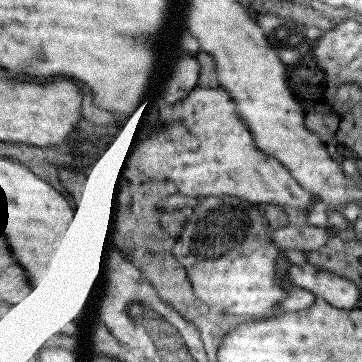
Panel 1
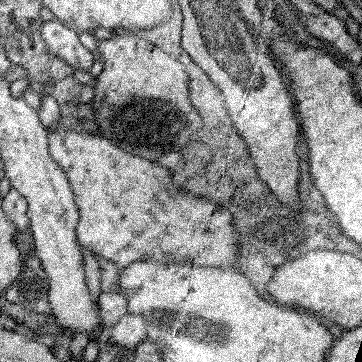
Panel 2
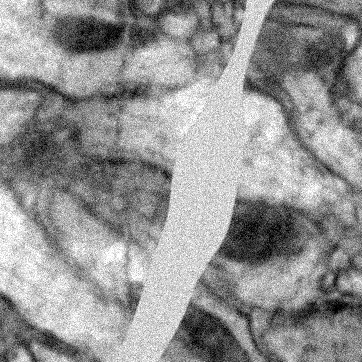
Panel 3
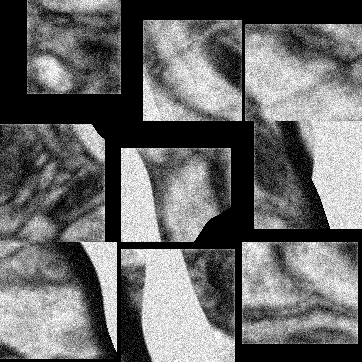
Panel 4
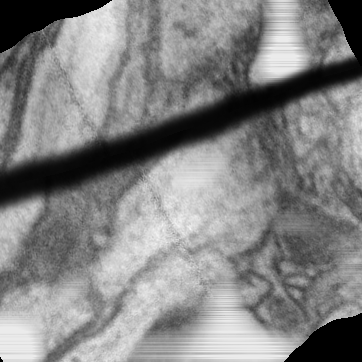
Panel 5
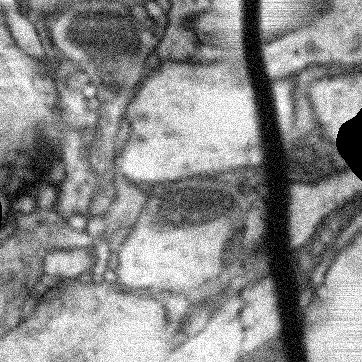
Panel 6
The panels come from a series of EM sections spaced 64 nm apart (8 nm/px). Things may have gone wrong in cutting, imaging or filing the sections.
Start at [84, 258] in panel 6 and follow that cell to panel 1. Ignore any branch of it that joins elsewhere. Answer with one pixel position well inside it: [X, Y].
[342, 292]

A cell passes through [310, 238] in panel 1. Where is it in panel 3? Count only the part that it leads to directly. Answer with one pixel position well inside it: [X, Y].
[356, 247]

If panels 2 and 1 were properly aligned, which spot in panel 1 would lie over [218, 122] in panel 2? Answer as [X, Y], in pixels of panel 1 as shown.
[154, 255]

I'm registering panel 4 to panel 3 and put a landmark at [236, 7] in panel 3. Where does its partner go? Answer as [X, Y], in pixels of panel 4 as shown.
[51, 156]

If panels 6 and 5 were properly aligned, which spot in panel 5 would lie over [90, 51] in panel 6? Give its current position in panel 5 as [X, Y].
[327, 224]

